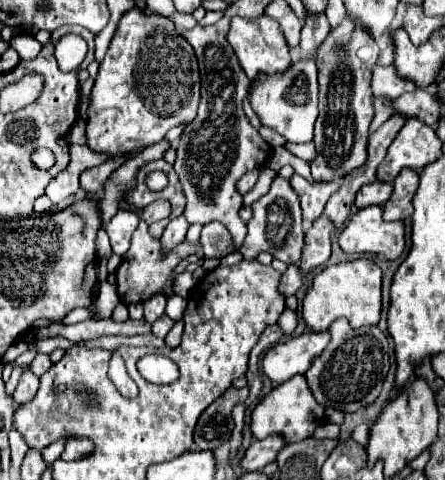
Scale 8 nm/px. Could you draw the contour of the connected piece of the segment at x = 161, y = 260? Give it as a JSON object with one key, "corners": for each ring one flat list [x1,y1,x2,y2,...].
{"corners":[[157,200,149,204,140,212,140,224,132,236,132,244,128,248,128,252,122,256,122,264,118,266,116,270,116,288,118,288,118,296,124,304,136,304,136,302,142,302,158,292,162,292,162,288,166,286,168,278,172,276,172,268,188,254,198,254,200,250,200,242,196,244,188,244,186,240,176,246,174,250,170,252,162,252,162,246,160,246,160,240,158,238,152,238,148,229,151,223,156,220,162,219,170,215,171,205,167,200]]}

